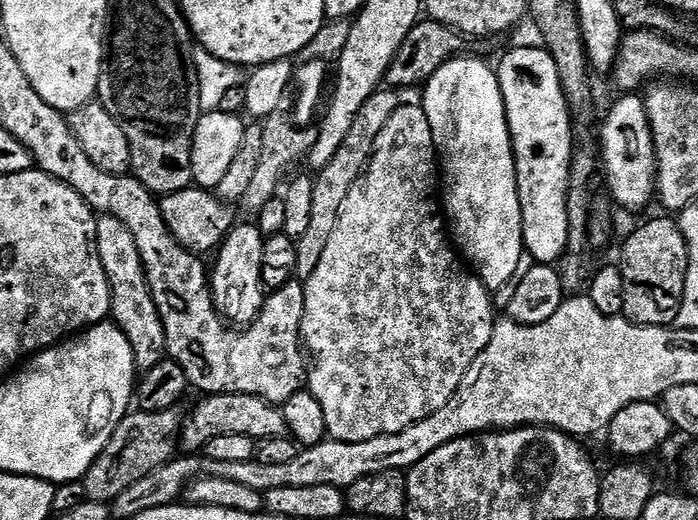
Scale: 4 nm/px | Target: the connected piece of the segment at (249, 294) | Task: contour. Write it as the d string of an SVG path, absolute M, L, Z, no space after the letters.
M237 223L228 236L221 242L215 253L216 265L210 268L210 287L212 300L216 303L216 311L224 317L225 321L232 326L247 326L253 324L258 314L264 310L266 289L260 275L262 274L262 250L264 249L265 233L260 233L252 224Z

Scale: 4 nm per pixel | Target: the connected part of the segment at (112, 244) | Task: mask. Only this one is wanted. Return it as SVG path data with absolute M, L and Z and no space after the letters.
M105 215L97 219L96 241L98 258L102 258L102 270L106 270L112 291L111 319L120 327L122 334L126 334L137 369L141 373L148 372L166 358L166 334L158 306L148 288L142 254L138 254L138 242L134 242L134 234L130 234L130 230L126 230L118 218Z

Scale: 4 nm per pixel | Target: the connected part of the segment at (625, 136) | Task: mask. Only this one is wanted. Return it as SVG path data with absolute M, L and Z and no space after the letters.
M624 94L619 97L621 100L613 106L608 112L608 117L604 120L604 125L600 128L600 152L604 155L604 162L602 158L602 176L608 179L608 192L621 204L624 208L644 208L648 203L653 203L654 193L656 191L656 151L654 150L654 138L652 137L652 131L650 130L650 122L648 121L648 115L646 114L646 106L643 99L636 94Z

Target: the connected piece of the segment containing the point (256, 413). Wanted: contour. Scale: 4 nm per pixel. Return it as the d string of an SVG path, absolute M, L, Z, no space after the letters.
M222 392L205 395L193 406L192 413L183 417L178 444L185 453L196 454L203 450L212 439L222 438L222 434L246 434L246 438L254 441L288 436L283 407L250 394Z

